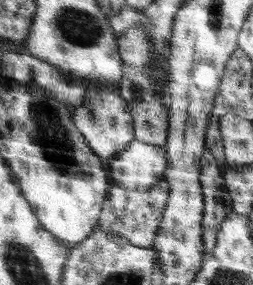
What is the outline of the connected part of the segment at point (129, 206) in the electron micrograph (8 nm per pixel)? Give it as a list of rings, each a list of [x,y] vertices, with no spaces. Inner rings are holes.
[[[165,180],[143,192],[114,186],[113,191],[105,200],[105,206],[102,207],[101,223],[98,225],[108,232],[120,234],[130,243],[139,247],[152,246],[154,235],[156,235],[160,221],[163,219],[163,212],[169,197],[169,188],[169,184]]]

